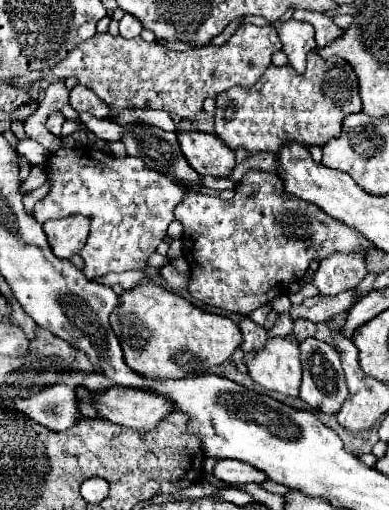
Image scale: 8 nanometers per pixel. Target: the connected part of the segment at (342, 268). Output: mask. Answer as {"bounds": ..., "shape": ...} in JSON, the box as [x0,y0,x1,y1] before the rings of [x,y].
{"bounds":[313,253,365,295],"shape":[[[333,253],[319,263],[313,283],[321,295],[337,295],[347,289],[355,289],[365,277],[365,255],[363,253]]]}

